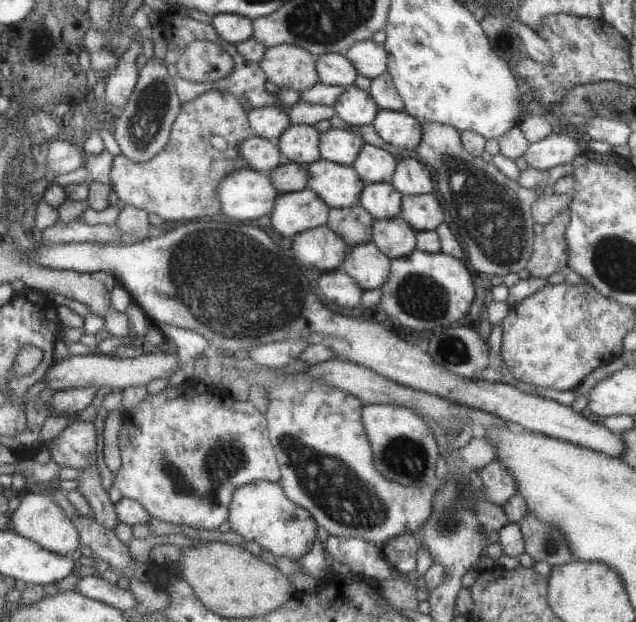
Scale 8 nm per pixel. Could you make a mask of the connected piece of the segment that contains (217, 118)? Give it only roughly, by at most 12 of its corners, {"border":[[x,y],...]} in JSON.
{"border":[[233,93],[181,102],[152,159],[113,156],[111,191],[164,221],[220,215],[252,131]]}

